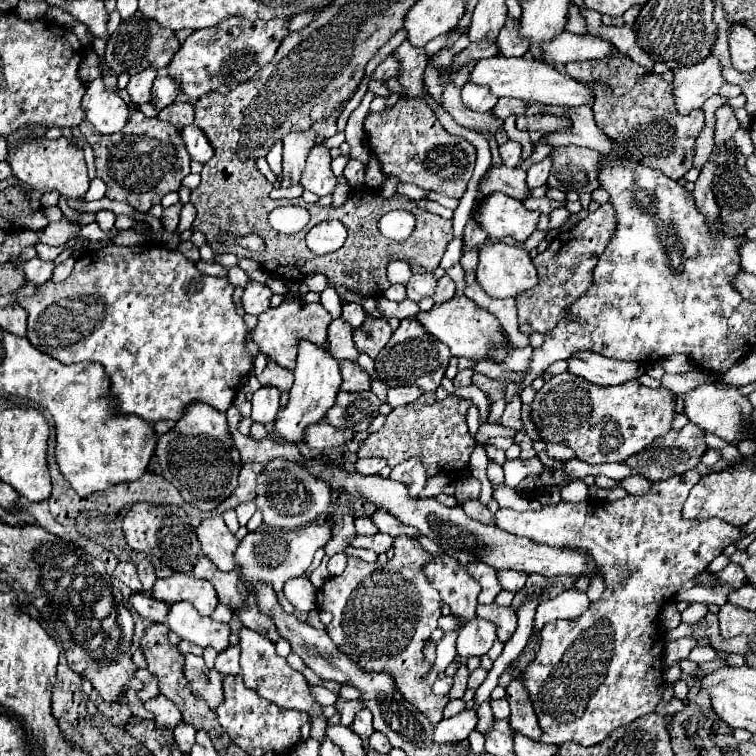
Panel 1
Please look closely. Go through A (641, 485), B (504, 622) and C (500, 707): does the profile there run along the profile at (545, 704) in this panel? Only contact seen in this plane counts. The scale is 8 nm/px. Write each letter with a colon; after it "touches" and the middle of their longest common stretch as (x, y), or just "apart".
A: touches (643, 494)
B: apart
C: apart

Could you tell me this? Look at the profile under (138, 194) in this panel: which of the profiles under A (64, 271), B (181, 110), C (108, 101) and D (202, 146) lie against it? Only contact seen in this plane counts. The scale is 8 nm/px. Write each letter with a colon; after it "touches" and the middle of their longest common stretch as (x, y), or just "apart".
A: apart
B: touches (168, 122)
C: touches (110, 133)
D: touches (184, 145)

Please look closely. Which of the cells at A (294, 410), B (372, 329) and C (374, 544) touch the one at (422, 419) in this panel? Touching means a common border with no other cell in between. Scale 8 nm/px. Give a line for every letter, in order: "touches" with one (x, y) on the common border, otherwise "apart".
A: apart
B: apart
C: apart

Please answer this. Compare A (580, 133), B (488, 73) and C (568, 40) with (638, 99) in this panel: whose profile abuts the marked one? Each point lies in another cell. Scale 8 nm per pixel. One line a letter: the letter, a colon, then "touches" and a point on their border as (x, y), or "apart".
A: touches (606, 133)
B: touches (580, 82)
C: touches (590, 59)

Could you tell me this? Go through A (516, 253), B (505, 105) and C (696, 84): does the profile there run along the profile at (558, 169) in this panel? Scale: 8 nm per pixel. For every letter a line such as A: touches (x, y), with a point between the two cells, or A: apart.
A: apart
B: apart
C: apart

